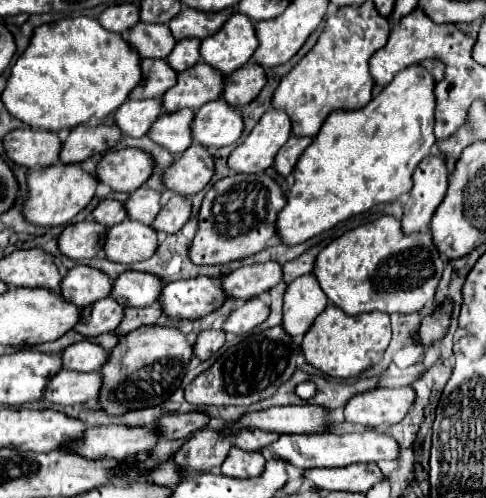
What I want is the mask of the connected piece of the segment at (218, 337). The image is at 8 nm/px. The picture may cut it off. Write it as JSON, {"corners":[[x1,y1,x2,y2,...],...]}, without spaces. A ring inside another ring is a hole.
{"corners":[[206,329,198,335,196,343,194,343,194,357,198,357,200,361,210,359,226,341,224,331,216,331,216,329]]}

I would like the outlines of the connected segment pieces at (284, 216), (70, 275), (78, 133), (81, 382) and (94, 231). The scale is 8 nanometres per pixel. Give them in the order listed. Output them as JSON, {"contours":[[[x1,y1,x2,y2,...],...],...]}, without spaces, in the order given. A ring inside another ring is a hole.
{"contours":[[[412,65,400,71,368,105,356,111,332,111,324,121,312,145,300,155,294,167,294,183,286,191,286,205,276,219,276,235,284,245,304,243,352,215,364,213,380,203,394,203,412,189,414,167,430,155,434,137,434,79,420,67]],[[76,265,64,275,60,283,60,295,62,299,68,299,68,303,76,303,76,307,82,309,96,299,108,297,110,287,112,281,102,271,86,265]],[[76,125,70,129,68,139,62,143,60,161,62,163,82,163,84,159,92,157,94,153,104,153,112,149,120,141,122,133,116,125]],[[58,371,48,387,44,389,42,399,58,405,76,405,98,399,98,389,102,379,98,373,76,373,76,371]],[[96,221,70,223,58,235,58,249,64,257,74,261,92,259,98,253,104,235,106,235,106,227,102,227]]]}

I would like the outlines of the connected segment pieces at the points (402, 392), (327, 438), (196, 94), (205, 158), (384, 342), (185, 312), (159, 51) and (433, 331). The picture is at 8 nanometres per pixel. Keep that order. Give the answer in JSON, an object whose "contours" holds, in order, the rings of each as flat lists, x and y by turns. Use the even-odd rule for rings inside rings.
{"contours":[[[396,387,396,389,372,389,366,393,354,395,344,405,344,417,348,423,364,425,370,429,378,429,382,425,394,425,404,419,408,409,414,403,412,387]],[[364,431,364,433,320,433,320,435,280,435,276,443,270,443,268,447,262,447,260,453,272,459,280,459,284,463,290,463,300,469,314,469,314,467,346,467,352,463,378,463,378,461,348,461,348,459,398,459,398,445,392,437]],[[196,63,194,67,178,73,178,81,162,97,162,109,172,113,178,109,200,109,204,103,220,99,224,75,206,63]],[[190,145,176,161,164,171,162,183,176,195,190,197,202,191,214,175,214,159,206,147]],[[328,305,324,313,316,317,310,331,304,335,300,349,308,365,322,371,324,375,338,379,356,379,372,365,376,355,382,355,390,345,390,317,386,313,362,313,356,317,346,315,340,307]],[[194,277,164,285,158,303,166,317,174,321,194,321,222,307,224,299,226,295,220,289,220,281,214,281,210,277]],[[136,23,132,31,128,31,128,43,138,51,140,57,148,59,166,59,174,49,176,39,172,37,168,25,158,23]],[[444,303,436,313,428,315,422,325,420,325,420,343,422,345,432,345,436,343,438,339,444,337,448,325,450,325,450,313,452,313,452,305,450,303]]]}

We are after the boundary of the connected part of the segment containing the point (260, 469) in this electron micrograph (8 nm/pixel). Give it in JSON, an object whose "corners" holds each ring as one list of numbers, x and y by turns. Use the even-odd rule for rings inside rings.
{"corners":[[232,447,230,455,226,457,226,461,222,463,220,471,226,477,236,477,236,479,250,479,250,477,258,477,264,473,264,463,266,459,260,453,254,451,240,451,236,447]]}

